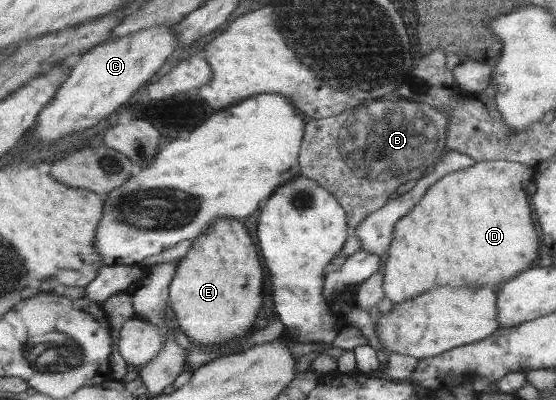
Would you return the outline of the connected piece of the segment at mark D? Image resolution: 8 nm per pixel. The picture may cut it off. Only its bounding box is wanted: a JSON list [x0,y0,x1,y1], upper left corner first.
[380,160,538,304]

